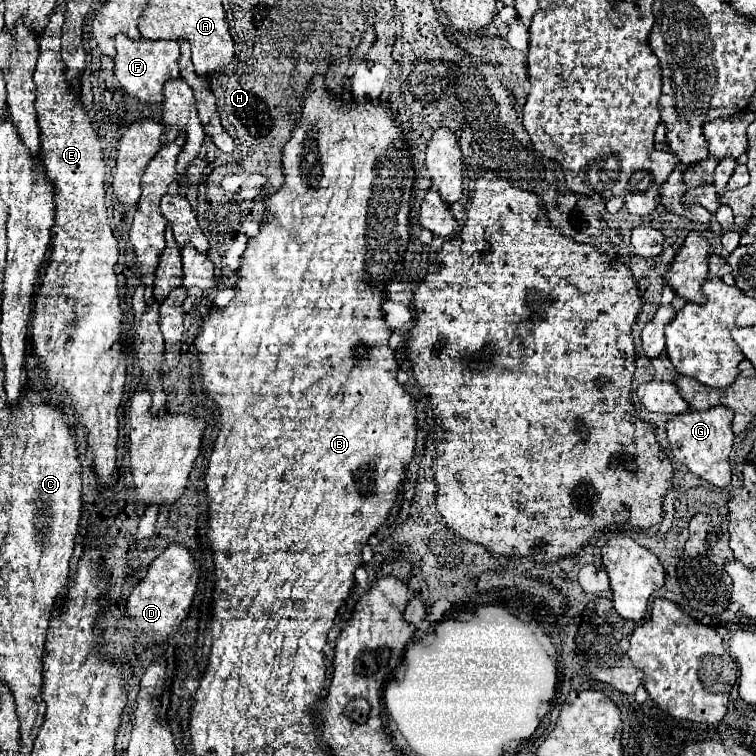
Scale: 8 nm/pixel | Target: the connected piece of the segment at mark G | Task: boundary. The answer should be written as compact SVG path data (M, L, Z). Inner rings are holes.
M726 405L710 407L706 411L686 411L682 415L674 415L668 425L668 443L672 449L672 455L676 461L684 463L694 475L702 477L704 481L716 485L716 487L728 487L730 485L730 463L728 455L734 443L734 433L730 429L732 425L732 409Z

